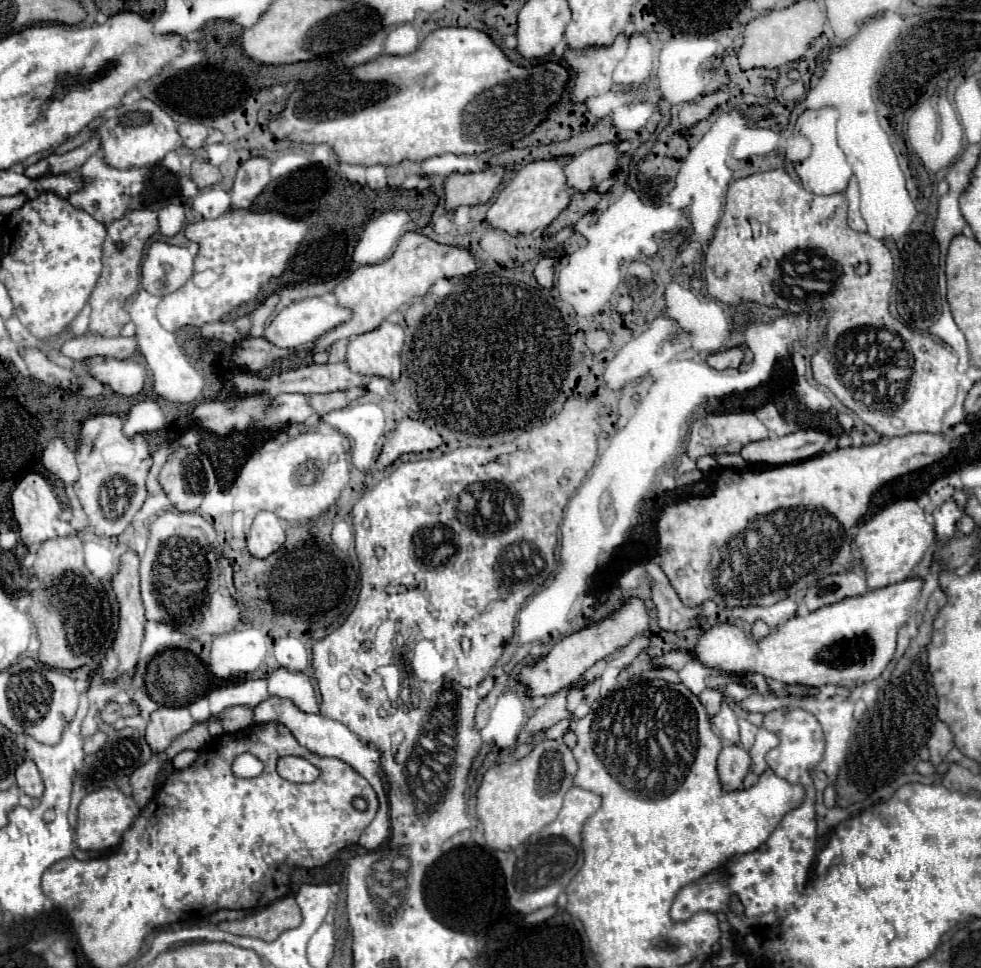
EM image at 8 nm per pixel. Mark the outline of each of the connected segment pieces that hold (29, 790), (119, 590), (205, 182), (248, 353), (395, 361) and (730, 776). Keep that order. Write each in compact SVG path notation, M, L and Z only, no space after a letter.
M26 759L22 765L18 765L18 769L16 769L16 785L20 787L22 793L26 793L30 797L38 799L42 795L44 783L42 783L40 771L38 771L34 761Z
M126 555L126 557L122 557L120 571L112 577L112 587L114 587L114 593L120 601L120 629L118 629L114 647L112 647L112 651L108 651L108 659L100 671L102 681L116 681L116 679L128 677L130 671L134 671L140 661L140 643L142 643L142 635L144 635L146 617L144 617L144 605L140 599L138 569L140 569L140 559L136 555Z
M196 159L192 163L192 181L198 185L198 189L212 187L212 185L218 185L222 181L222 173L212 163L208 163L204 159Z
M258 337L258 339L246 339L240 349L234 355L236 363L242 363L242 367L250 369L250 371L260 371L266 365L270 365L274 359L286 355L286 349L278 349L272 343L268 343L266 339Z
M384 321L374 331L350 337L346 363L352 371L362 371L364 375L398 379L402 371L402 345L404 329L400 325Z
M726 745L718 757L718 775L720 783L726 785L726 791L742 789L742 781L752 769L750 753L740 745Z

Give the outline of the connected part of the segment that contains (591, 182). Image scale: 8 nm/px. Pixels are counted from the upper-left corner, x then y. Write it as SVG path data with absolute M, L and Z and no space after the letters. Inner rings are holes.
M618 143L594 145L570 159L570 163L566 165L566 177L572 189L584 193L596 187L600 181L608 179L618 169L618 163Z

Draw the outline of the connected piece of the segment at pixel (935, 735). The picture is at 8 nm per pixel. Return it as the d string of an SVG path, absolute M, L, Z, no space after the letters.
M938 721L932 731L932 737L928 739L930 753L948 753L952 747L954 747L954 741L948 727L942 721Z

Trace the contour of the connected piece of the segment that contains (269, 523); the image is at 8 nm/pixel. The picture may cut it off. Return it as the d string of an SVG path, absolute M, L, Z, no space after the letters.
M270 511L258 513L246 539L248 551L258 559L266 559L272 553L276 553L284 545L284 541L286 535L284 535L282 521Z

